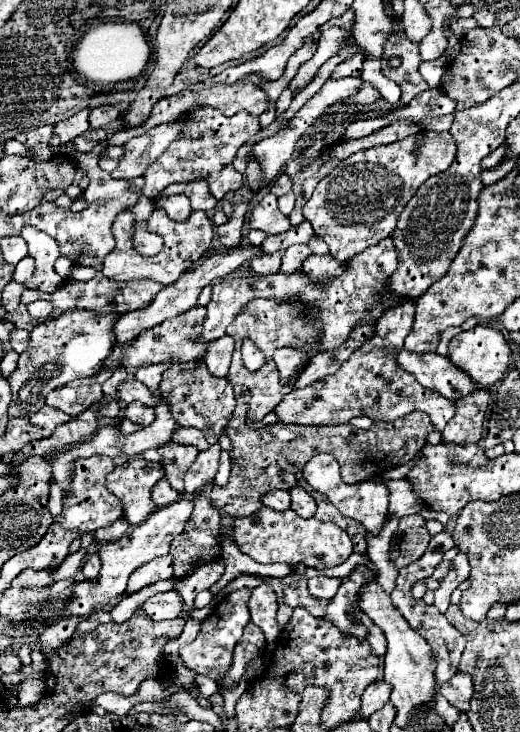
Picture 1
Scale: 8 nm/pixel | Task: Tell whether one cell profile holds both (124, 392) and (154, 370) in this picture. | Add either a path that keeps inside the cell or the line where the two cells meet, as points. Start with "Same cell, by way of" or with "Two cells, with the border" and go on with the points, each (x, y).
Two cells, with the border (133, 378), (134, 380), (144, 383), (152, 392), (159, 393)

